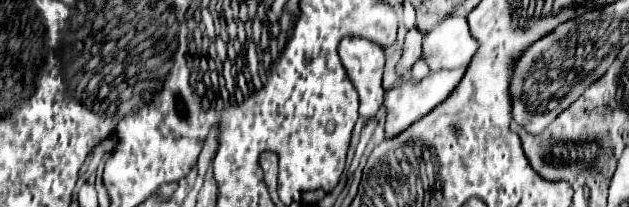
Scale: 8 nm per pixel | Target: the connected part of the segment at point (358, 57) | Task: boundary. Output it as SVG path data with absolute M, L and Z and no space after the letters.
M347 38L339 46L341 62L347 70L349 80L359 92L361 108L359 114L363 118L371 118L383 104L383 68L385 56L383 48L365 38Z

